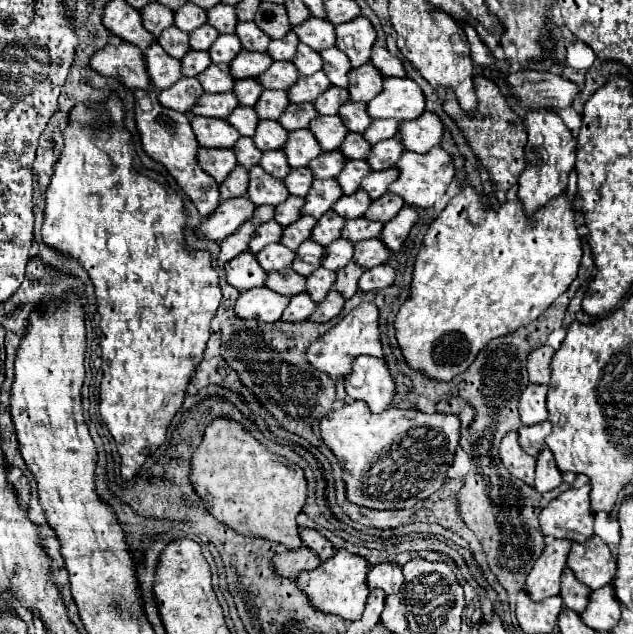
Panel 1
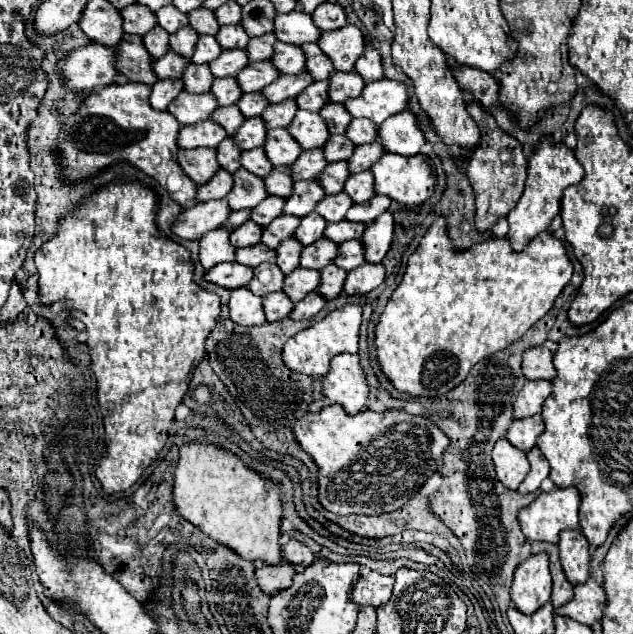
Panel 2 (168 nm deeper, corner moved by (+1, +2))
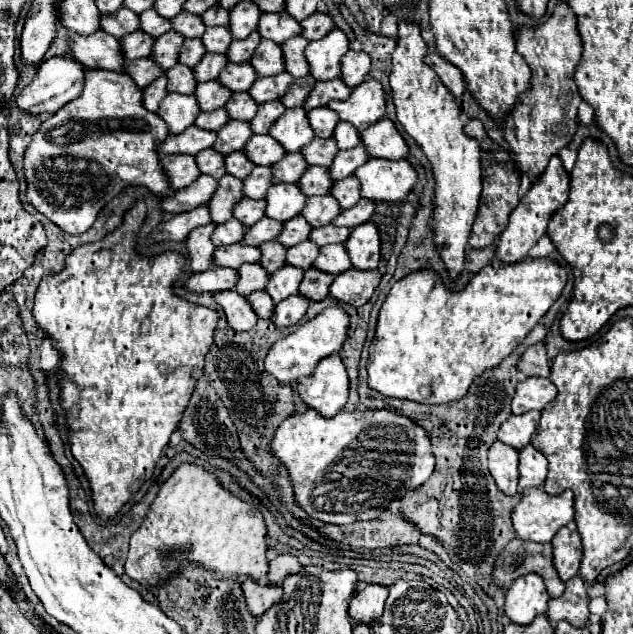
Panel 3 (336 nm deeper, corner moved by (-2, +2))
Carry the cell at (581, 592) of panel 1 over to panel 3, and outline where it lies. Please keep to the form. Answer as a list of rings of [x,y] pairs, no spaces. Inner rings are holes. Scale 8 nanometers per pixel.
[[[515,538],[507,544],[507,548],[501,552],[501,556],[495,562],[493,578],[499,586],[505,590],[511,586],[511,582],[527,572],[537,572],[545,578],[545,586],[551,598],[557,598],[563,594],[565,584],[557,576],[557,570],[553,568],[553,546],[551,544],[539,544]]]

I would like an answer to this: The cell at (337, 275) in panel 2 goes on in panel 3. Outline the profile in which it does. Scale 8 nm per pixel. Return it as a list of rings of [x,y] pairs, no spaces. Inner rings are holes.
[[[311,268],[305,272],[299,292],[309,300],[323,300],[329,296],[329,288],[331,288],[333,280],[335,280],[335,274],[327,274],[317,268]]]

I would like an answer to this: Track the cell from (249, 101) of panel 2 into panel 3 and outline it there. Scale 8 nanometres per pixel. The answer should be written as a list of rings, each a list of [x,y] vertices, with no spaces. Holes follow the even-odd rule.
[[[237,92],[229,98],[229,102],[225,104],[229,116],[233,120],[243,120],[243,122],[251,122],[253,116],[257,114],[257,104],[253,98],[249,98],[249,92]]]

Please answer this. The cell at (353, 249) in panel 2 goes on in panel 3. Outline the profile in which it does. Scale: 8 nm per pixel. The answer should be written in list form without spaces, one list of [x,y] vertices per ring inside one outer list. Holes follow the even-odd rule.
[[[329,244],[321,248],[321,256],[313,264],[315,268],[331,274],[341,274],[349,268],[353,268],[349,260],[349,252],[345,252],[345,244]]]

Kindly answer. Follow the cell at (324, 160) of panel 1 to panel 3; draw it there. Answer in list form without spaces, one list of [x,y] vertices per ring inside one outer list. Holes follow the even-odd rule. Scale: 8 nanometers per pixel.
[[[301,152],[285,154],[283,160],[273,164],[273,184],[297,182],[305,174],[307,168],[309,164],[305,164],[305,156],[301,156]]]

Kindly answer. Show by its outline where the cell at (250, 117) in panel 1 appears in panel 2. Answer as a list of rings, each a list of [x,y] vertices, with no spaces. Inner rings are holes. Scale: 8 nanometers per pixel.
[[[224,106],[224,108],[216,108],[216,112],[212,112],[212,116],[210,116],[216,124],[220,124],[230,136],[232,136],[232,132],[242,124],[242,120],[244,120],[244,116],[238,112],[238,108],[236,106]]]

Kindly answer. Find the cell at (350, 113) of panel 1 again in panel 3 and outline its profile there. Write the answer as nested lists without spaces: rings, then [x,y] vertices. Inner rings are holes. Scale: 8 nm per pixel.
[[[321,106],[321,108],[313,108],[307,112],[311,128],[315,130],[315,136],[319,138],[331,138],[333,136],[333,128],[339,124],[337,120],[337,112],[333,112],[329,106]]]

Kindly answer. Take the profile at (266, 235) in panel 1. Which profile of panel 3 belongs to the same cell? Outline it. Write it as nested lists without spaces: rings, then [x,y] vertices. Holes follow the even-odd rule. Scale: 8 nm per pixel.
[[[229,220],[225,224],[219,224],[219,228],[213,232],[213,242],[217,242],[217,246],[225,246],[225,244],[239,244],[243,240],[247,232],[247,226],[243,226],[239,220]]]

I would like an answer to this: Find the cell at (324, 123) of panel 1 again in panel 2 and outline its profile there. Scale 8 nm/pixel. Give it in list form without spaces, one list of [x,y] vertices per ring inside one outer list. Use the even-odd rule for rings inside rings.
[[[298,110],[286,130],[290,132],[290,136],[294,140],[298,140],[298,144],[304,150],[322,148],[322,144],[326,144],[328,136],[330,136],[326,132],[326,124],[322,124],[322,118],[314,112],[306,112],[306,110]]]

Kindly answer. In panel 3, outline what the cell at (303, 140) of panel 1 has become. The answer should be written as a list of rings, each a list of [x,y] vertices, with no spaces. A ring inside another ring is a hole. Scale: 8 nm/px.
[[[255,134],[251,136],[249,144],[245,146],[245,154],[257,164],[257,166],[273,166],[277,160],[281,160],[281,156],[285,156],[285,148],[281,148],[281,144],[277,144],[277,140],[273,140],[269,134],[261,136]]]

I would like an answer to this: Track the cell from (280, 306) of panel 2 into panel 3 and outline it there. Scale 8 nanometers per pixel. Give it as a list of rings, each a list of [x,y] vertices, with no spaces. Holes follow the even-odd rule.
[[[265,290],[253,292],[247,300],[253,304],[253,310],[255,310],[255,314],[259,318],[273,318],[273,314],[275,314],[275,302],[273,302],[273,298]]]

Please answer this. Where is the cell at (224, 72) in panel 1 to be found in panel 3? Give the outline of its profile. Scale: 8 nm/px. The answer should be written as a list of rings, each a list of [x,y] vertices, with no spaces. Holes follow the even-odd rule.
[[[175,64],[169,72],[169,92],[179,92],[179,94],[193,94],[193,88],[197,88],[197,80],[193,80],[193,70],[185,68],[185,64]]]

